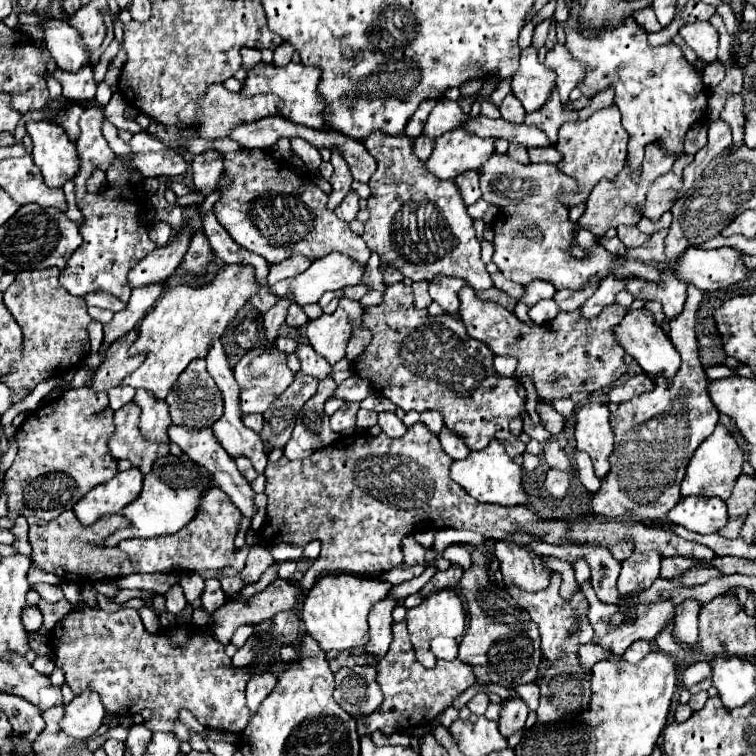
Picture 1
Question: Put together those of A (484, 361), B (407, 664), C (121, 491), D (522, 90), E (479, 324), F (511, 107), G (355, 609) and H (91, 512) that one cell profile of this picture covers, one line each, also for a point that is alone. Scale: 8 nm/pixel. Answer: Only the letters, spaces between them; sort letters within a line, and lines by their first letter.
A
B
C H
D
E
F
G

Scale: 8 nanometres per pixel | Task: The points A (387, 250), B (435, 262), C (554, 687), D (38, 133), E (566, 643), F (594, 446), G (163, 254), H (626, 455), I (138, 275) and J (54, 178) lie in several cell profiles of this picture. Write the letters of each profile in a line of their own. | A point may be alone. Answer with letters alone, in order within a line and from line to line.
A B
C E
D J
F
G I
H

